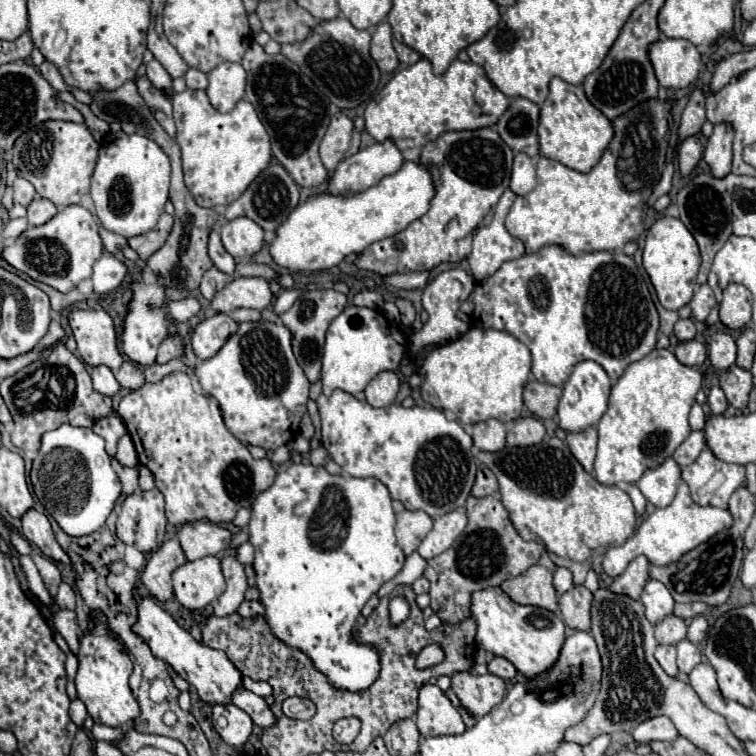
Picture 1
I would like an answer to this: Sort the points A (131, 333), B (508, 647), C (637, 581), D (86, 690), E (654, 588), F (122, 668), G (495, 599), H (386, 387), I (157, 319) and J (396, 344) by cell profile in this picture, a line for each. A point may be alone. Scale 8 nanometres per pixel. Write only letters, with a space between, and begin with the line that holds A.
A I
B G
C
D F
E
H
J

